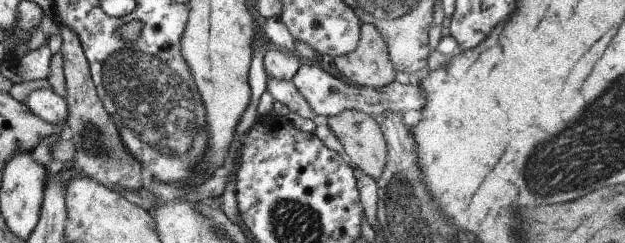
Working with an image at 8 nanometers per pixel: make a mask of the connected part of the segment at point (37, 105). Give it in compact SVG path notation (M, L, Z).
M33 90L25 98L24 108L47 124L64 124L67 120L67 102L54 90Z

